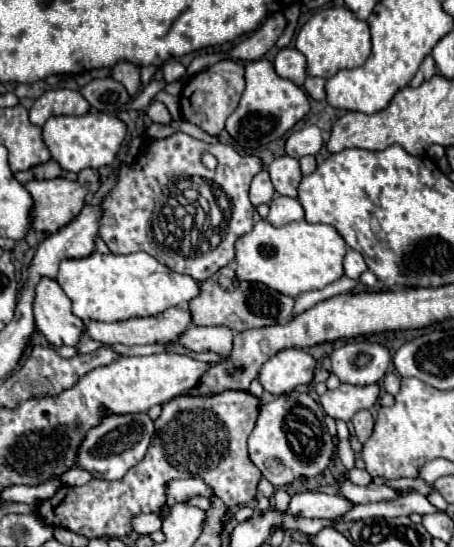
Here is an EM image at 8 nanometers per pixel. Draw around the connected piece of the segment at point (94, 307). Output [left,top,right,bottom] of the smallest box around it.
[56,252,198,322]

